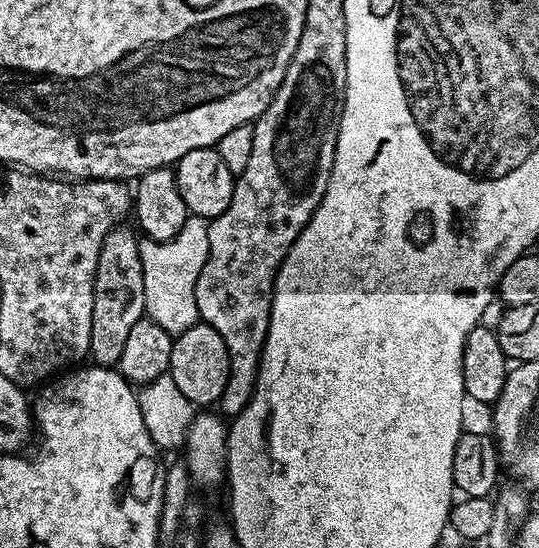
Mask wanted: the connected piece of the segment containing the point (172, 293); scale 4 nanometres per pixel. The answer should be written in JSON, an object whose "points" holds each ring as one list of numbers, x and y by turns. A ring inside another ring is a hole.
{"points":[[188,214,181,233,164,243,144,238,139,244,145,277,146,318,153,320,173,337,200,322,197,309,197,277,209,257,209,222,199,215]]}

